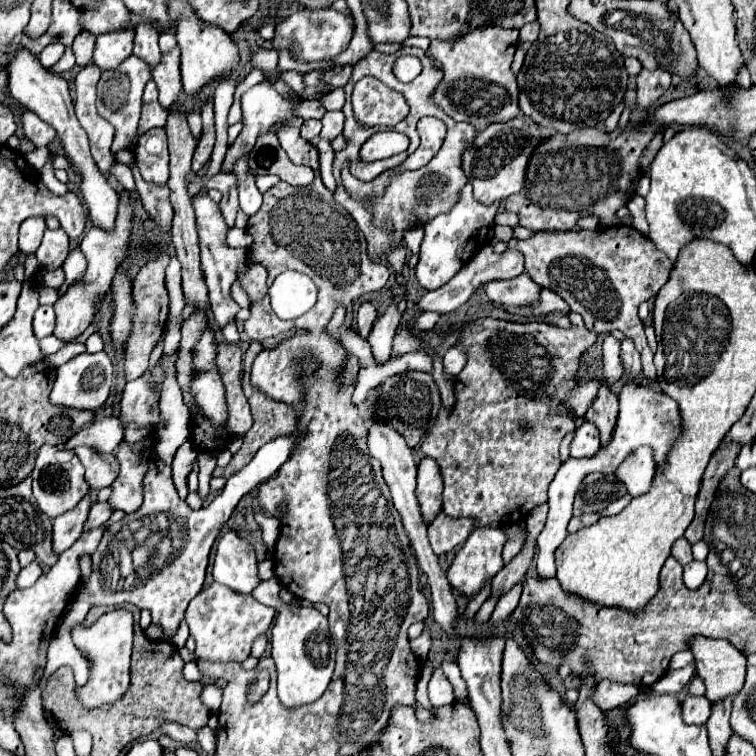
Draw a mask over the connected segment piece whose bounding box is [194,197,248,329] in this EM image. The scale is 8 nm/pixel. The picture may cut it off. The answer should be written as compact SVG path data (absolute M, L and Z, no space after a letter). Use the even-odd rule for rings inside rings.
M194 197L194 211L196 211L196 223L198 223L198 235L200 235L202 273L210 293L210 309L216 325L224 329L230 321L236 321L236 313L240 309L240 305L230 295L230 287L236 281L234 271L238 269L240 263L248 259L248 253L244 249L232 249L226 245L226 233L230 227L226 227L226 221L222 219L222 211L218 203L214 203L210 197Z

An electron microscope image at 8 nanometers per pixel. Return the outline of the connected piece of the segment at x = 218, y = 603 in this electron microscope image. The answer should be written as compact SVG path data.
M214 581L208 589L202 589L186 609L186 623L190 627L190 635L196 641L196 661L242 663L250 657L250 649L256 637L270 629L274 617L274 607L258 603L252 595L238 595L238 591L230 591L230 587L222 587L222 583Z

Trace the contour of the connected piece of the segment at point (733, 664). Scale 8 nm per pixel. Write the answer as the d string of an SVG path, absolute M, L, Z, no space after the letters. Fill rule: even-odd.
M698 635L698 639L690 639L688 651L696 659L696 667L706 683L708 699L712 703L736 695L742 689L746 657L730 641Z

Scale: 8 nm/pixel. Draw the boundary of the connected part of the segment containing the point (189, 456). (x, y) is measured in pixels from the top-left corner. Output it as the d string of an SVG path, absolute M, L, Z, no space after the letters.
M186 441L178 451L176 451L176 457L174 457L174 463L172 463L172 479L174 479L174 485L176 485L176 491L178 491L178 497L180 499L186 499L188 495L188 485L186 485L186 475L190 473L192 469L192 461L197 459L198 450L194 445L190 445L192 441Z

